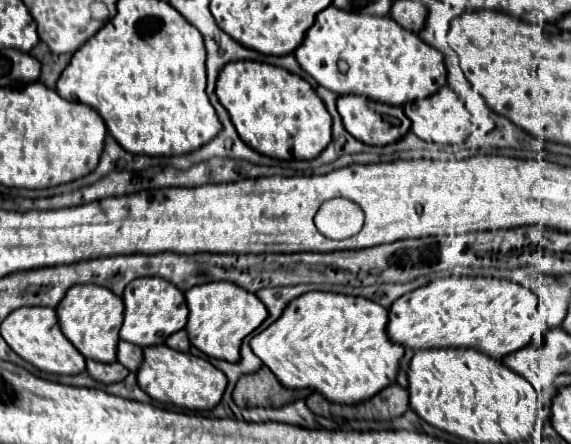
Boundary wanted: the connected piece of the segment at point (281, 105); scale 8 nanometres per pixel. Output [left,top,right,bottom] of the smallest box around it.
[215,61,331,159]

